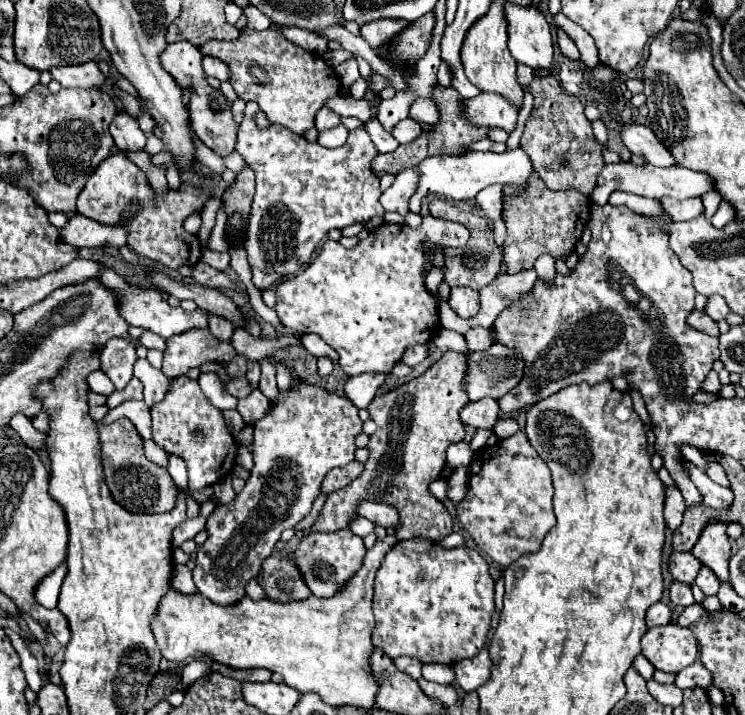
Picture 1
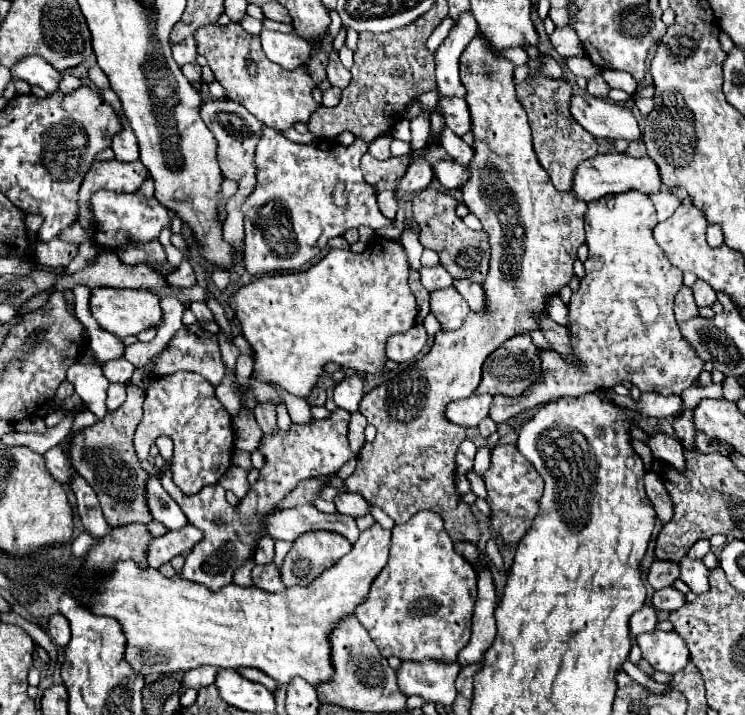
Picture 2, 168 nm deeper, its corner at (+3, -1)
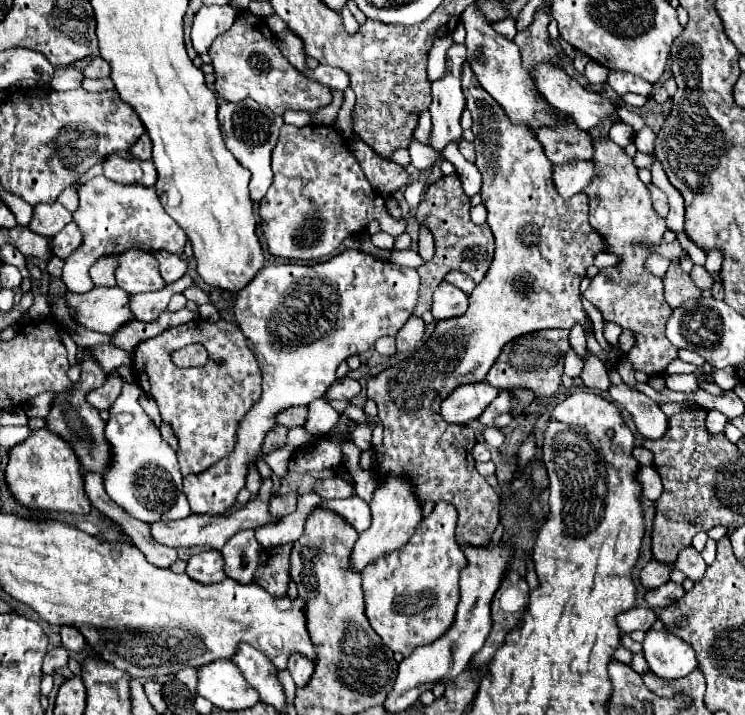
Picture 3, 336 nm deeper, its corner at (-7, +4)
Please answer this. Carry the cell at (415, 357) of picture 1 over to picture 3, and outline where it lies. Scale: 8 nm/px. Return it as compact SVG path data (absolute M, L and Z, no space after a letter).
M410 317L406 325L396 333L396 349L412 351L422 337L424 337L424 321L418 317Z

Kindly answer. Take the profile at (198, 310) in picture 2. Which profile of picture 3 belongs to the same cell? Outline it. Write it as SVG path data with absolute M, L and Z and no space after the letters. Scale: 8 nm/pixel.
M192 285L192 287L188 287L188 289L184 289L184 293L182 293L186 299L190 299L190 301L194 301L196 305L204 305L204 303L210 303L210 299L208 299L208 295L200 289L200 287L196 287L196 285Z

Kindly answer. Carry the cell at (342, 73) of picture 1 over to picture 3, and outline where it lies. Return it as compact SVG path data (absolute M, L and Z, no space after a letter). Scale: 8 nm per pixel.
M344 7L344 9L340 11L340 15L342 15L342 21L344 21L344 29L346 29L348 33L356 33L358 27L360 27L360 23L354 19L354 15L350 13L350 9Z

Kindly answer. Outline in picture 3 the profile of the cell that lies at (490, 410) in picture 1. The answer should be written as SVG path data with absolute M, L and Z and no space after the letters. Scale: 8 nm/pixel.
M486 381L480 383L468 383L462 387L456 387L440 405L440 415L448 423L466 425L480 415L492 399L496 399L500 391L492 387Z

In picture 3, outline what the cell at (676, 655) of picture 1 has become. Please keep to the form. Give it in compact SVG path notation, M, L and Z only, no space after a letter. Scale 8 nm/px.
M648 631L642 647L650 671L664 681L686 677L698 667L696 655L688 643L668 631Z

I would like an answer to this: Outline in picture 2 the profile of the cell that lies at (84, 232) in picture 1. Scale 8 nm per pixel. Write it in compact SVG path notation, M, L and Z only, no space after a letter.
M54 236L50 242L38 242L36 244L36 260L38 260L38 264L50 266L50 268L52 266L54 268L68 266L70 260L76 256L76 252L78 252L78 244L60 240L58 236Z

